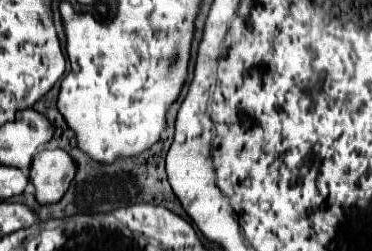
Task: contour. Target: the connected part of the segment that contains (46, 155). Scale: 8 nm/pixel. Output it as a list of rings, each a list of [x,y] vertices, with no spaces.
[[[47,148],[35,154],[29,178],[35,184],[35,194],[41,204],[51,204],[63,198],[71,180],[75,178],[77,166],[65,150]]]

